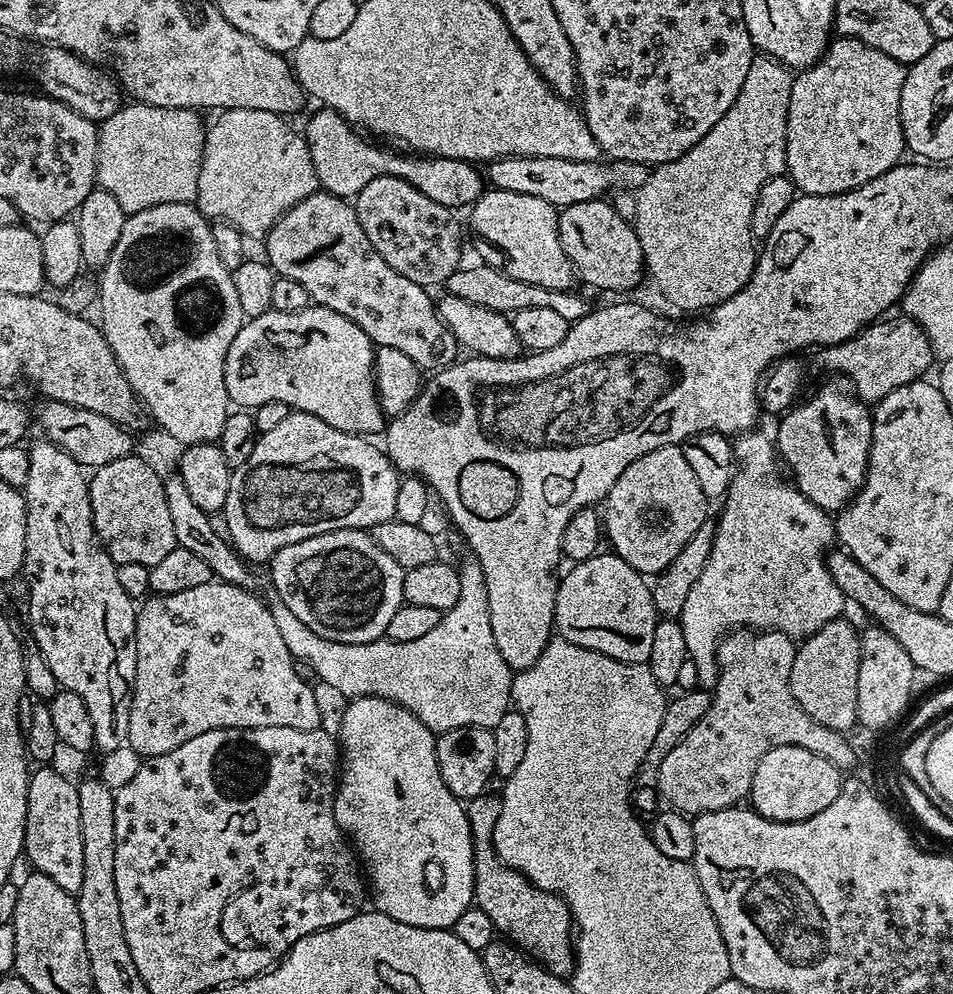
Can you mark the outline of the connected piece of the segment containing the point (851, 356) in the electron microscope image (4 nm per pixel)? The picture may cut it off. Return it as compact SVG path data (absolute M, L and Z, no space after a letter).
M897 314L893 320L888 319L869 324L852 339L821 347L815 353L818 371L841 372L854 395L869 406L879 404L886 394L898 390L898 386L921 379L924 371L934 364L930 338L918 321L903 314Z

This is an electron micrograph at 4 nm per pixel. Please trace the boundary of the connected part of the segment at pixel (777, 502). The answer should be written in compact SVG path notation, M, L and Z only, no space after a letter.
M749 430L743 434L737 435L734 440L734 451L738 461L736 475L732 477L732 484L728 487L728 494L723 501L724 509L720 512L720 520L715 521L716 537L712 539L712 549L708 555L706 566L702 566L702 575L698 577L698 582L694 582L694 590L690 590L690 594L686 594L686 603L682 605L682 610L678 617L682 626L682 635L686 637L686 650L688 651L688 659L694 662L694 667L698 670L698 685L705 690L715 689L716 678L720 674L720 666L716 663L716 651L721 640L728 635L729 632L737 630L771 630L774 632L785 632L793 638L803 638L813 636L818 630L822 630L822 626L826 626L826 622L831 620L839 620L845 615L844 607L846 601L842 590L838 590L838 585L834 583L834 578L828 569L827 555L833 547L836 540L836 529L834 520L829 513L824 512L814 502L810 502L810 498L798 491L791 483L780 481L776 474L776 464L778 465L778 453L773 437L768 436L764 432L756 432L757 430Z

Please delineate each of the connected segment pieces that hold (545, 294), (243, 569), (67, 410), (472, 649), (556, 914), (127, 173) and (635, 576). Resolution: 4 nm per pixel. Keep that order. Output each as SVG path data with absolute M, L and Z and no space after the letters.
M479 262L480 264L472 264L461 266L456 269L454 274L450 274L450 278L446 282L447 295L454 298L464 298L466 302L470 302L474 306L486 306L486 310L494 310L505 314L515 314L522 310L530 310L531 308L545 308L546 310L555 310L561 318L566 318L569 322L575 322L583 318L590 311L590 304L587 304L582 297L576 293L576 290L559 292L558 290L546 290L542 286L534 286L530 282L518 282L518 278L510 278L510 274L501 272L499 268L488 262Z
M172 474L164 480L166 490L166 506L170 506L170 519L174 521L174 538L177 545L186 550L191 550L197 558L203 558L206 566L210 566L213 577L217 581L233 584L239 588L255 589L256 580L252 577L253 569L245 562L244 558L232 547L225 537L214 530L208 521L209 513L198 510L197 504L190 498L190 493L186 491L186 486L182 483L182 478L178 474Z
M45 399L40 408L40 428L51 444L56 444L70 458L74 458L88 470L106 466L106 462L114 462L114 458L133 455L133 433L108 420L100 412L82 410L78 406L70 406L66 402Z
M471 554L465 556L465 560L462 561L461 564L458 564L460 574L460 597L458 598L458 602L449 612L441 615L438 626L434 626L434 630L430 630L430 634L425 634L425 636L418 638L415 642L402 642L399 644L387 638L381 638L374 642L366 642L365 644L330 642L326 638L314 634L314 630L310 630L310 626L306 626L306 622L301 622L299 618L294 618L294 614L290 614L290 606L283 604L279 596L275 594L269 595L270 598L267 597L266 603L268 609L274 614L274 623L278 625L278 631L282 633L282 642L286 642L286 650L290 650L292 659L303 665L305 669L307 669L306 667L313 668L318 674L319 682L330 682L330 686L342 690L342 694L346 694L350 698L358 696L377 696L378 698L393 700L396 704L401 704L406 710L410 710L410 714L414 714L414 718L418 718L434 734L458 730L459 728L493 728L494 726L498 726L498 721L501 720L502 714L506 714L510 711L514 672L513 669L509 668L506 658L502 658L502 653L494 643L494 630L490 630L490 602L486 594L486 582L482 574L482 566L476 561L475 556Z
M491 795L475 796L467 801L466 811L472 831L474 850L474 894L475 907L481 908L494 922L497 933L507 938L521 952L527 954L550 974L561 978L571 977L576 968L574 947L574 925L564 899L528 883L518 870L500 863L492 849L492 826L494 823L494 800Z
M139 102L125 103L110 118L106 118L99 125L100 134L100 159L98 161L98 184L99 187L105 188L111 196L118 198L118 206L122 206L125 213L131 214L138 210L146 210L150 206L159 204L192 204L198 194L198 172L202 165L202 154L206 124L200 121L201 113L191 108L159 108Z
M611 550L577 560L556 585L555 631L574 646L606 654L623 664L647 664L658 613L649 581Z

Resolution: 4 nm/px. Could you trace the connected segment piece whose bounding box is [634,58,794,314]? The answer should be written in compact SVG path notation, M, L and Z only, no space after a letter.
M771 58L753 59L750 70L746 74L746 82L742 82L742 90L738 94L738 98L734 98L734 106L730 106L730 110L726 110L726 114L722 114L722 118L718 118L718 122L714 122L714 130L710 130L710 134L706 134L706 138L702 138L702 142L698 142L686 154L682 154L682 158L678 158L674 162L655 165L643 186L636 189L634 193L636 197L634 227L638 234L638 242L642 246L647 275L650 280L652 276L657 290L674 307L681 308L684 312L692 312L688 314L700 314L705 310L715 308L726 298L738 294L738 290L742 290L746 286L746 282L752 277L752 272L756 268L758 248L753 241L750 230L750 214L754 214L754 198L758 198L758 190L762 190L762 186L766 182L770 182L770 178L785 175L788 167L786 162L786 122L788 121L790 90L793 79L793 73L785 68L780 61Z

